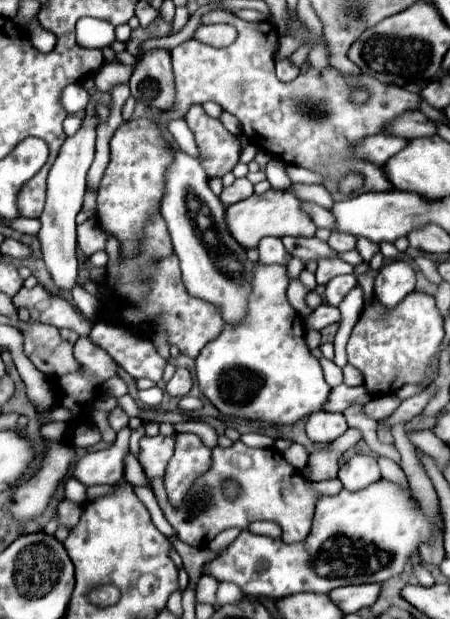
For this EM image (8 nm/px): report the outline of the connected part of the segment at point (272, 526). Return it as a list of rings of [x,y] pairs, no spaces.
[[[253,522],[249,526],[249,530],[253,534],[263,534],[263,536],[271,536],[271,538],[281,538],[281,530],[275,522]]]

